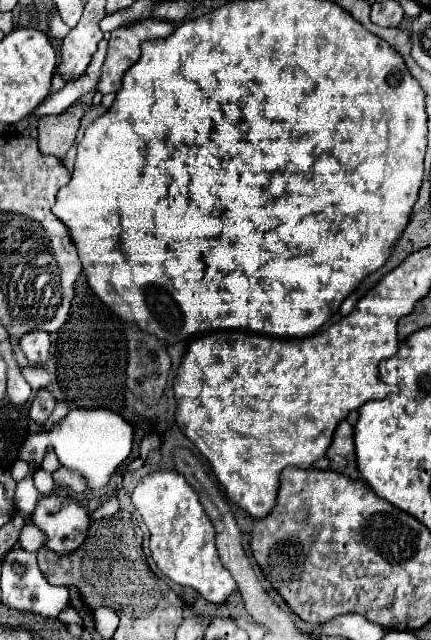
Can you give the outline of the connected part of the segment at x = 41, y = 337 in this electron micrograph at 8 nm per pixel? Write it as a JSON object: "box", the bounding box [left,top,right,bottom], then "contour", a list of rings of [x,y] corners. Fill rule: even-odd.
{"box":[20,332,50,366],"contour":[[[30,332],[20,340],[22,352],[30,360],[30,364],[44,366],[50,354],[50,334],[46,332]]]}

